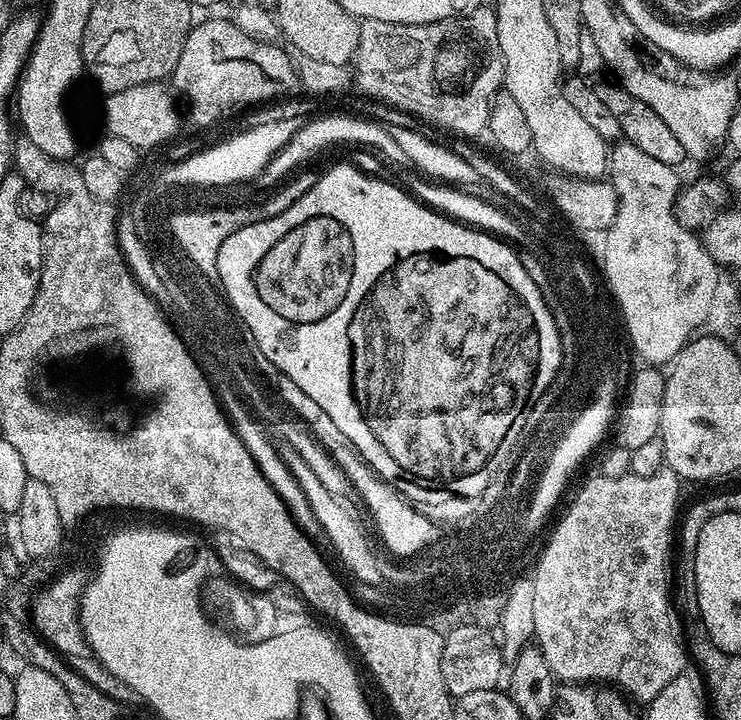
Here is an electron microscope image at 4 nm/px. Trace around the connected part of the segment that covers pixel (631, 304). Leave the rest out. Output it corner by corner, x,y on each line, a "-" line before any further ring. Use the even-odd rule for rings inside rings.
628,141
615,143
609,151
608,181
617,194
617,210
614,222
602,238
602,268
629,345
650,366
671,363
696,328
705,325
720,273
703,241
691,229
681,226
676,217
676,199
682,188
678,175
677,169
657,161

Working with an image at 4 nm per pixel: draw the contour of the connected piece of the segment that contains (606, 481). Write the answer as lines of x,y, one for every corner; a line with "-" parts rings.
665,466
659,472
649,476
627,475
620,478
606,478
597,475
596,480
588,480
580,488
580,493
572,500
572,505
568,509
563,509
559,517
560,522
556,529
551,533
556,535
556,539
549,537
549,544
544,547
547,556
540,565
540,573
531,577
532,581
532,609
533,618
533,637
535,643
541,649
554,647
558,640
558,634
566,634
566,650
558,650
554,653
547,651
544,656
551,669
553,676
557,681
564,684
587,685
589,682
599,682
604,686
611,686
619,690
625,697
633,701
644,700
651,702
678,674
682,674
689,667
690,652
685,646
684,649
684,632
680,629
680,620
676,617
676,612
672,609
672,596
668,593
668,559
674,556
674,529
678,524
678,512
676,516
676,507
680,504
680,487
682,481
671,468

